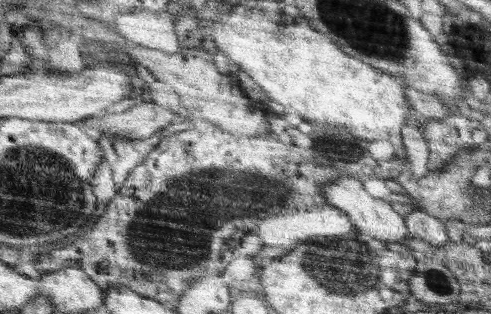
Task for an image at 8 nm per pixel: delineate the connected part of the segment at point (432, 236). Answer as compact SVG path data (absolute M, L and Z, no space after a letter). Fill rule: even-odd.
M414 208L406 216L406 222L413 236L437 247L449 243L444 222L428 215L426 211L422 211L420 208Z

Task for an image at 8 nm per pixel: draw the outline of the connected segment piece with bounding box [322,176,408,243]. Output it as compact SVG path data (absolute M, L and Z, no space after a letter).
M348 176L336 178L334 182L322 186L322 194L325 195L326 204L330 204L344 211L344 213L352 219L352 223L358 226L358 230L366 232L368 236L378 238L378 240L385 240L386 243L400 243L408 238L408 230L406 230L407 224L404 224L404 217L400 216L400 214L396 214L396 212L392 210L392 206L388 204L388 201L384 199L378 200L378 198L375 197L372 198L372 196L362 188L362 184L360 184L358 179Z

